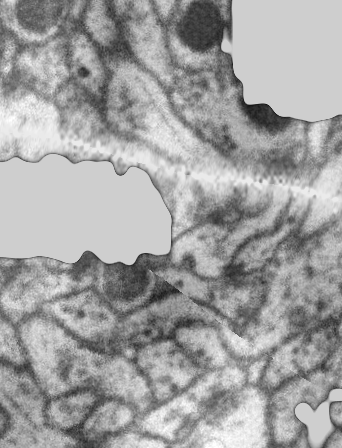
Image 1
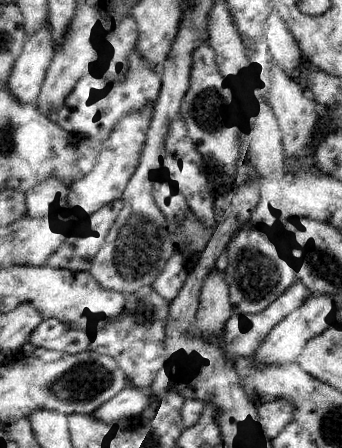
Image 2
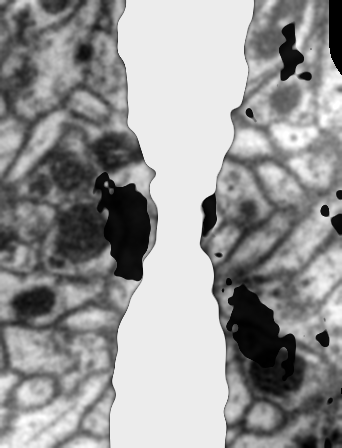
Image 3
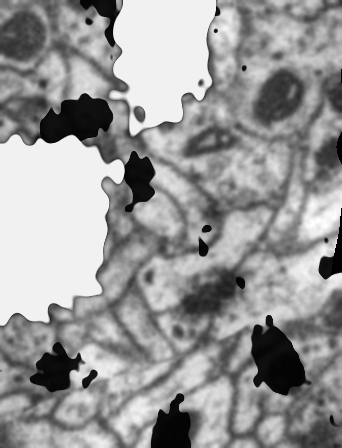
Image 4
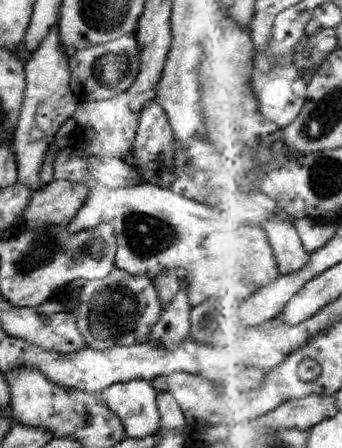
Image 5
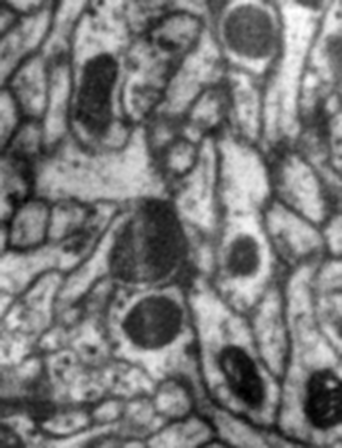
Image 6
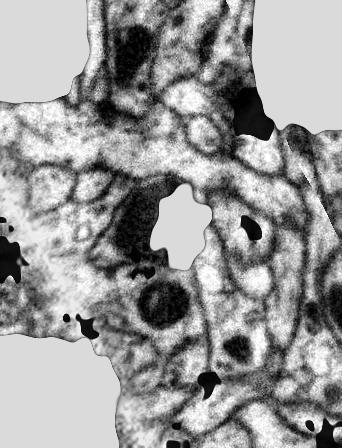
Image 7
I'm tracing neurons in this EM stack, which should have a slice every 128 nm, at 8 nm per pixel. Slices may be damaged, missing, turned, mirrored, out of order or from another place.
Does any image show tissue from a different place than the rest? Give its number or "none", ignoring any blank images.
none

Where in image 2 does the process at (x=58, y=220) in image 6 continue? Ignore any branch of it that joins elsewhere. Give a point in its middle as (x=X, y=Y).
(x=107, y=183)

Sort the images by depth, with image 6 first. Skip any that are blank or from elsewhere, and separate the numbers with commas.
6, 7, 2, 3, 5, 1, 4

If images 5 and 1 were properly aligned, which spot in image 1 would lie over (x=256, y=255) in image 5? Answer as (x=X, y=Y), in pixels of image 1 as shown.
(x=240, y=209)

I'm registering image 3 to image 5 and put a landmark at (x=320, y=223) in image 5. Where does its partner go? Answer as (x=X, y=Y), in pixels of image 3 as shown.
(x=280, y=138)

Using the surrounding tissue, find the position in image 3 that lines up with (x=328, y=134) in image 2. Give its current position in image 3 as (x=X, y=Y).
(x=256, y=81)

